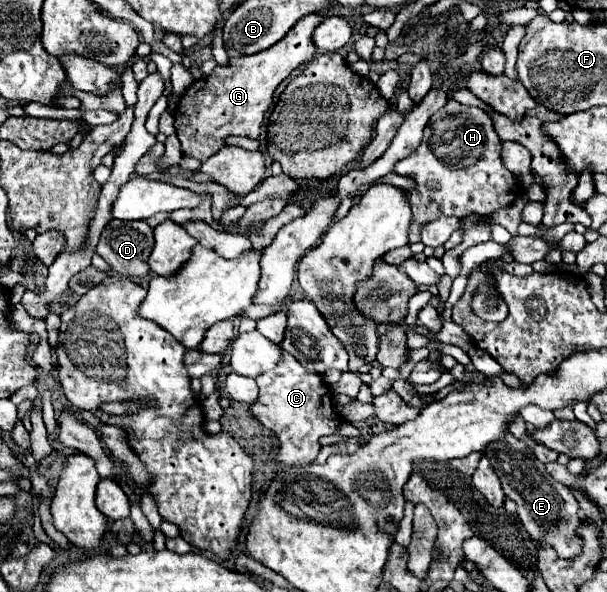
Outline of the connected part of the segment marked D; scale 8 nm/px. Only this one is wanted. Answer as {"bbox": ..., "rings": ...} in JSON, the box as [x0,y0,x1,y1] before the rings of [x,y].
{"bbox":[96,221,154,279],"rings":[[[130,221],[130,223],[122,223],[120,227],[112,227],[108,225],[98,241],[96,253],[100,257],[104,257],[112,271],[130,277],[130,279],[144,279],[148,275],[148,257],[152,253],[154,247],[154,235],[152,235],[152,227],[146,221]]]}

